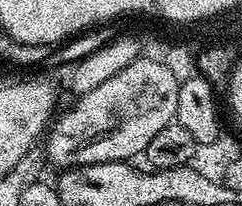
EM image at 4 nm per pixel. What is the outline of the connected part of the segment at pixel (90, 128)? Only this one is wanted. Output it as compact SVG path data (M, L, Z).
M148 56L137 58L123 72L115 72L111 80L103 80L99 88L91 88L91 92L80 95L77 103L52 123L51 131L44 139L43 149L48 165L58 166L58 171L64 172L79 166L103 164L104 162L123 162L133 160L133 157L144 155L147 144L169 122L177 117L177 82L175 76L168 71L164 61Z

